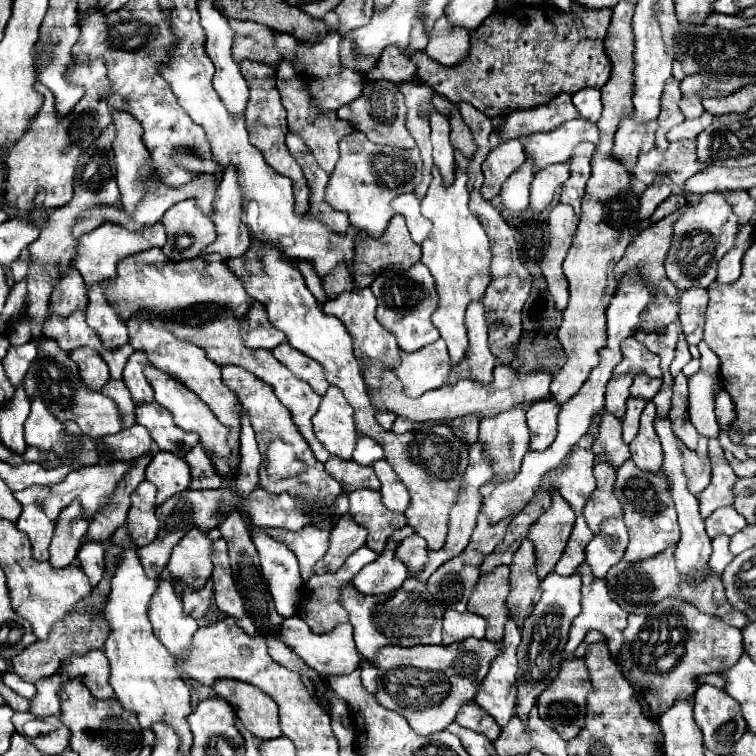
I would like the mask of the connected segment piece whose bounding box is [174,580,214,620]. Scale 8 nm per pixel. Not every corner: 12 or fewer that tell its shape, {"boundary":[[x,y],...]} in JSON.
{"boundary":[[212,580],[200,590],[190,590],[176,582],[182,590],[184,612],[202,618],[212,600]]}

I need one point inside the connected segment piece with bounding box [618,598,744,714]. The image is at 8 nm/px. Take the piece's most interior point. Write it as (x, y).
(665, 652)

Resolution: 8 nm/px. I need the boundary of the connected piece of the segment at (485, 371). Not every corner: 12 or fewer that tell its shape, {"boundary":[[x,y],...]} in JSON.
{"boundary":[[468,306],[466,360],[446,384],[492,380],[496,358],[488,348],[484,308]]}

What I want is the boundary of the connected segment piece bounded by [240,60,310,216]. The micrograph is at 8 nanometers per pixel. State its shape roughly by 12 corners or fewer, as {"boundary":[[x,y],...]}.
{"boundary":[[242,60],[246,128],[264,160],[294,184],[298,216],[308,184],[288,152],[276,68]]}

